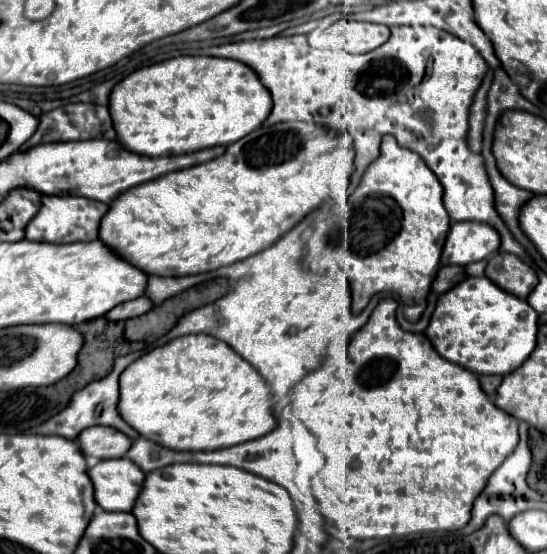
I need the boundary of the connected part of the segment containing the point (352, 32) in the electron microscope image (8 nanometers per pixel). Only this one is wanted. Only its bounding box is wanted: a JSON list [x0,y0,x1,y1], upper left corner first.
[313,19,389,53]

